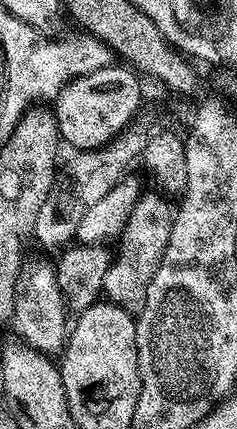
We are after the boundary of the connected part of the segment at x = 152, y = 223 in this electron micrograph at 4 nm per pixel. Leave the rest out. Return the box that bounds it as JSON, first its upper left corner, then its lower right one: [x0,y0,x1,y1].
[103,194,174,312]

